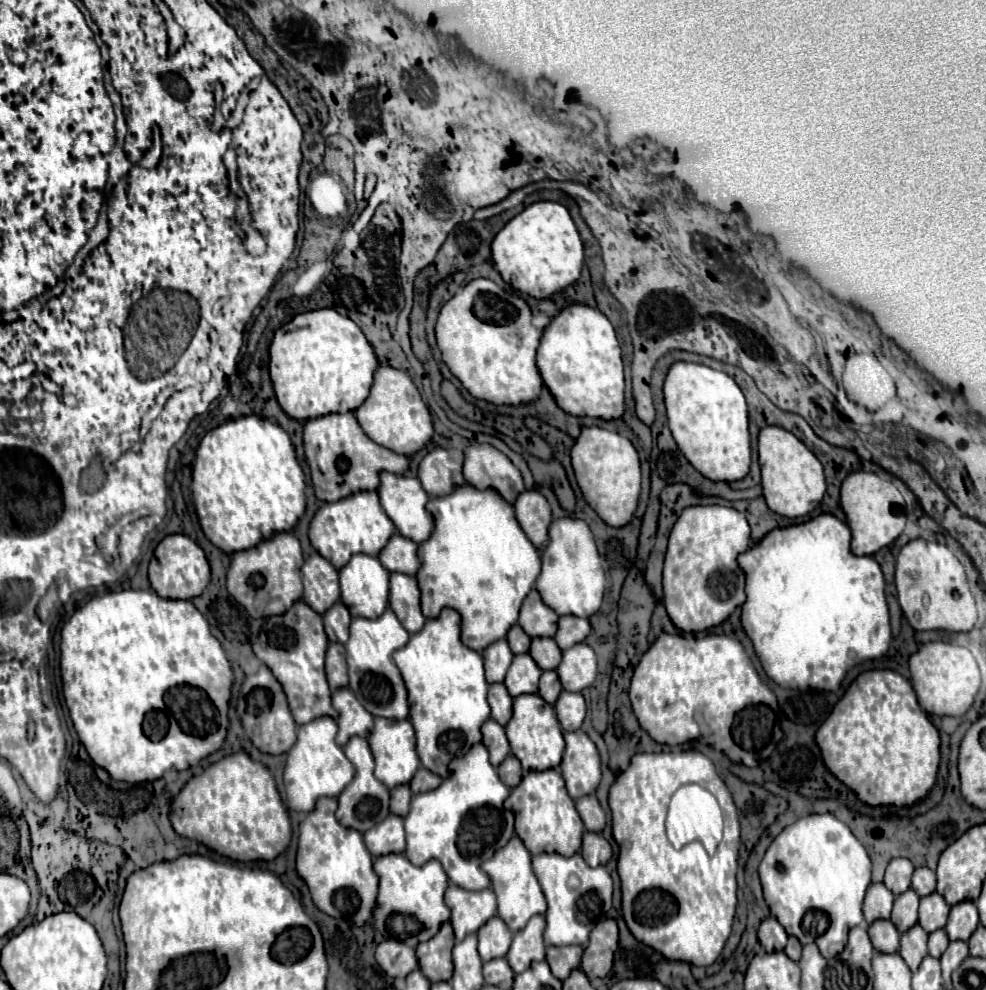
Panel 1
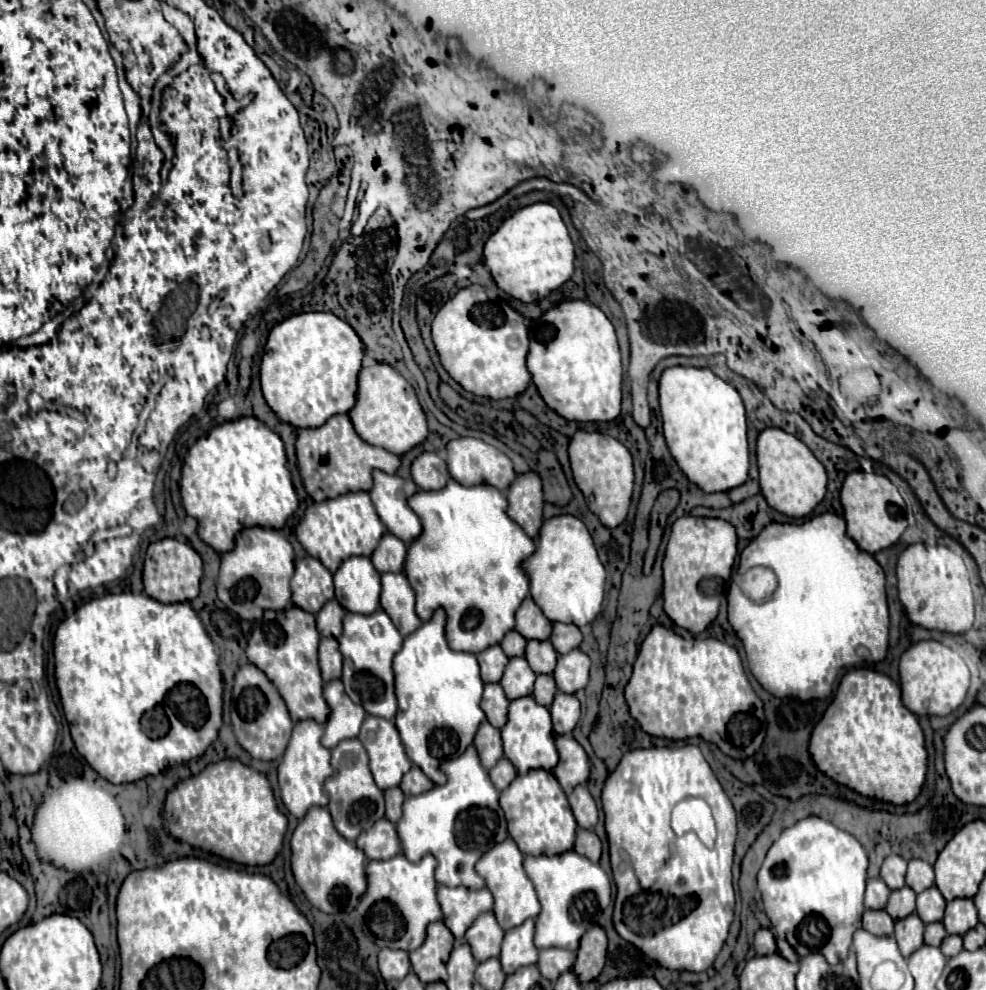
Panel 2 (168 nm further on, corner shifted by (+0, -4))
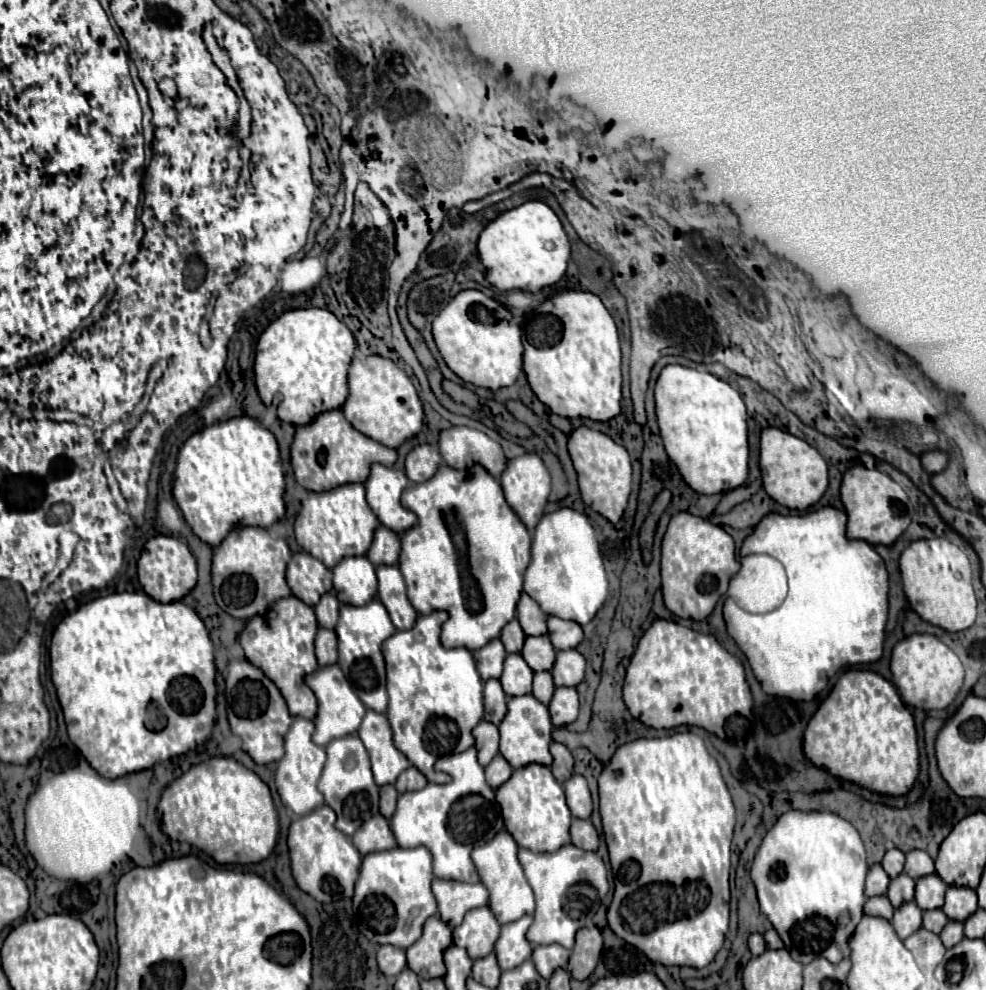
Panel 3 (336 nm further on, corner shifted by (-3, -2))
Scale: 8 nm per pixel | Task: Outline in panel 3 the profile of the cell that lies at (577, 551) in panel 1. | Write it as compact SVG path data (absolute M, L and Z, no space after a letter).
M563 507L545 513L535 527L531 565L523 579L523 591L537 601L545 615L589 623L607 599L607 575L595 531L585 515Z

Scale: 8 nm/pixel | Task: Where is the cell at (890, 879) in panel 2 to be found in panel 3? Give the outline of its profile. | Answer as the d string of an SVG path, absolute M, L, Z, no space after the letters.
M889 849L881 861L885 873L893 879L897 877L899 873L903 873L903 861L905 861L905 855L899 851L899 849Z

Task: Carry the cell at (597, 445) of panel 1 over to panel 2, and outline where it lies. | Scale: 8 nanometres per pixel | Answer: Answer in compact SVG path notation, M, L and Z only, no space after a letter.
M576 431L576 435L570 441L568 453L570 453L574 481L578 489L584 493L590 511L600 519L604 527L608 529L618 527L628 515L632 487L634 487L634 467L630 451L610 435L596 431L592 433Z

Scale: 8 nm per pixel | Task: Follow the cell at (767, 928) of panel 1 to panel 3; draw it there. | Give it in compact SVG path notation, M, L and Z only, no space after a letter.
M753 933L749 937L749 949L751 949L753 955L761 955L767 949L767 943L765 943L765 939L763 939L761 933Z

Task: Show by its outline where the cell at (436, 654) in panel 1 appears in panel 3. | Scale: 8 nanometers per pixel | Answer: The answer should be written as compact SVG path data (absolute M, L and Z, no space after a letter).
M433 611L429 615L419 615L415 625L407 631L395 631L383 643L383 657L387 667L387 721L393 731L395 747L415 765L431 783L449 783L451 777L445 773L437 773L433 769L435 761L443 755L463 753L469 749L475 739L471 729L483 719L483 681L475 669L475 661L469 649L445 649L439 643L441 625L447 621L445 611Z

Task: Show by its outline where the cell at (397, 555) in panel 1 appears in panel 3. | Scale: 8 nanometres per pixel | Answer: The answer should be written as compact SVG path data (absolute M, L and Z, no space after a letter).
M381 525L375 529L373 543L367 551L367 559L373 565L395 565L399 559L399 549L401 549L399 537L391 529Z

